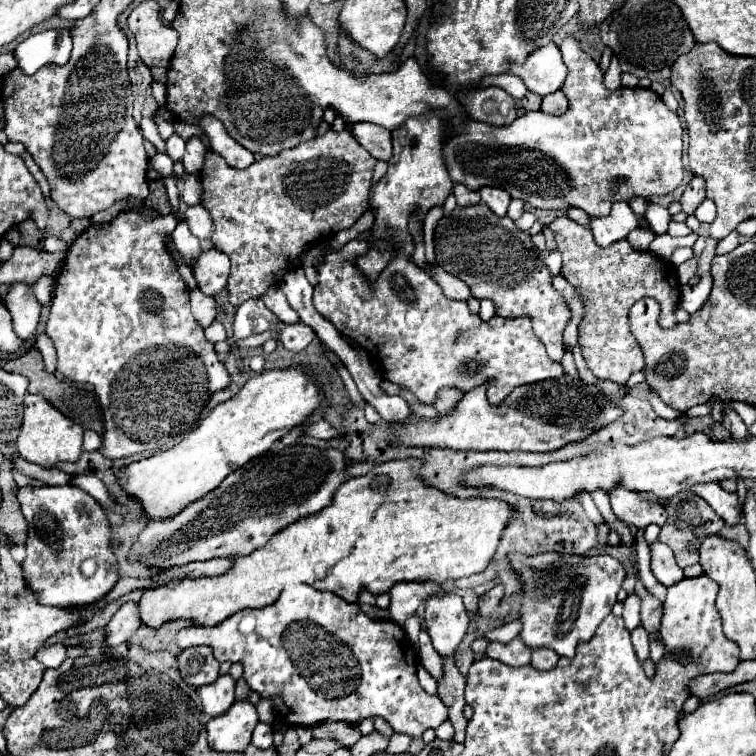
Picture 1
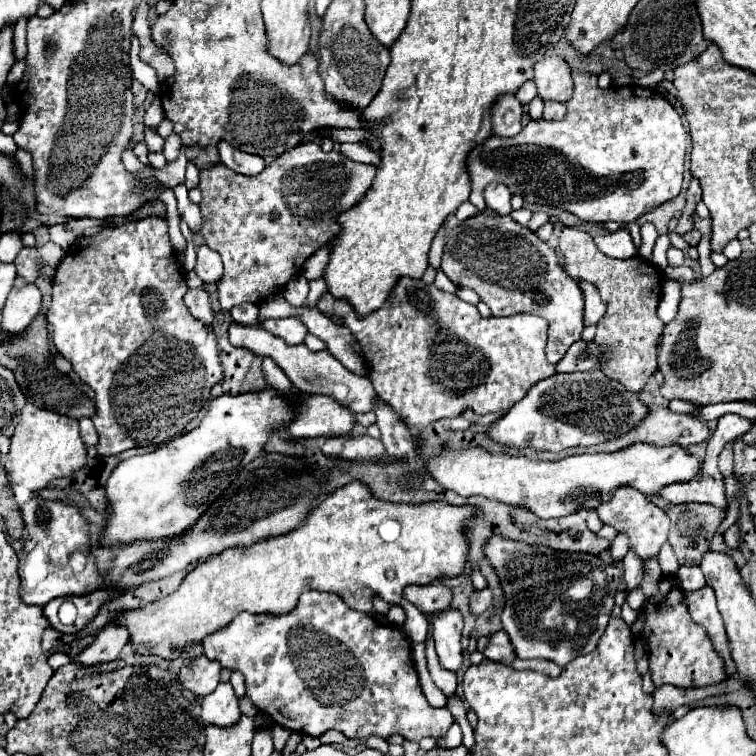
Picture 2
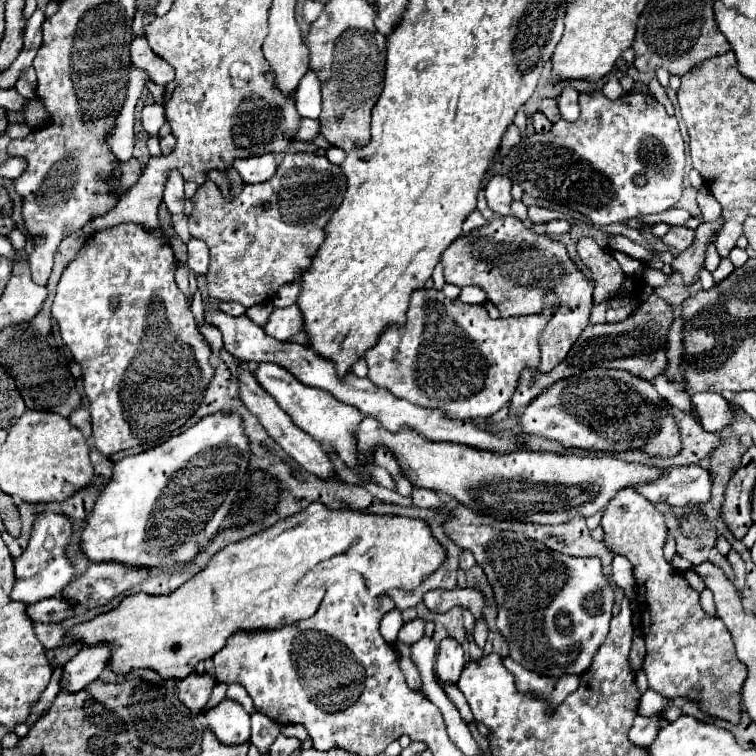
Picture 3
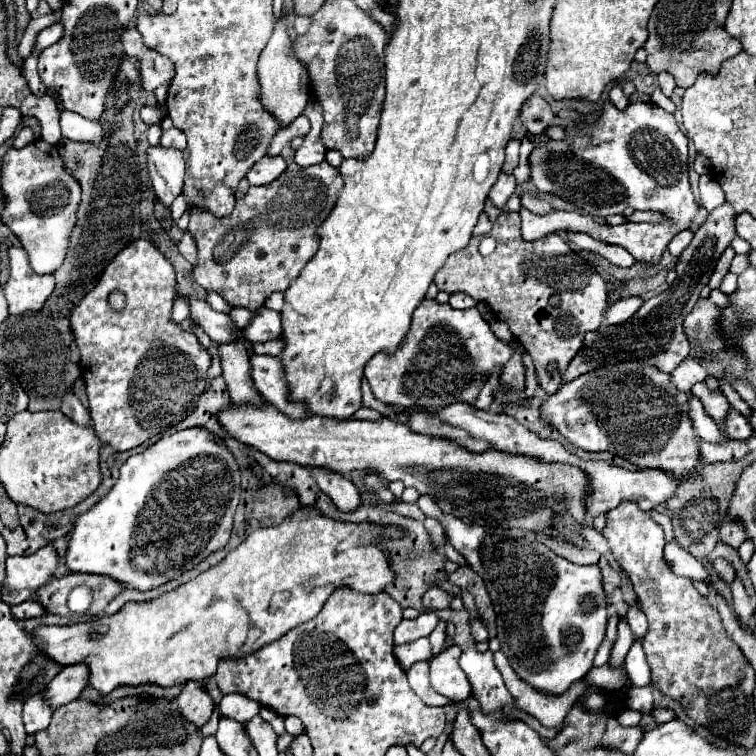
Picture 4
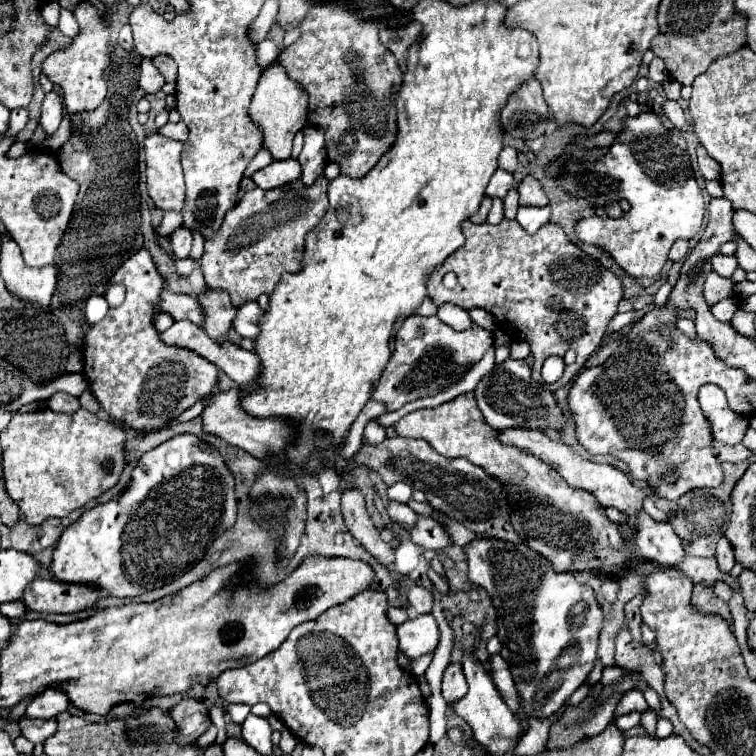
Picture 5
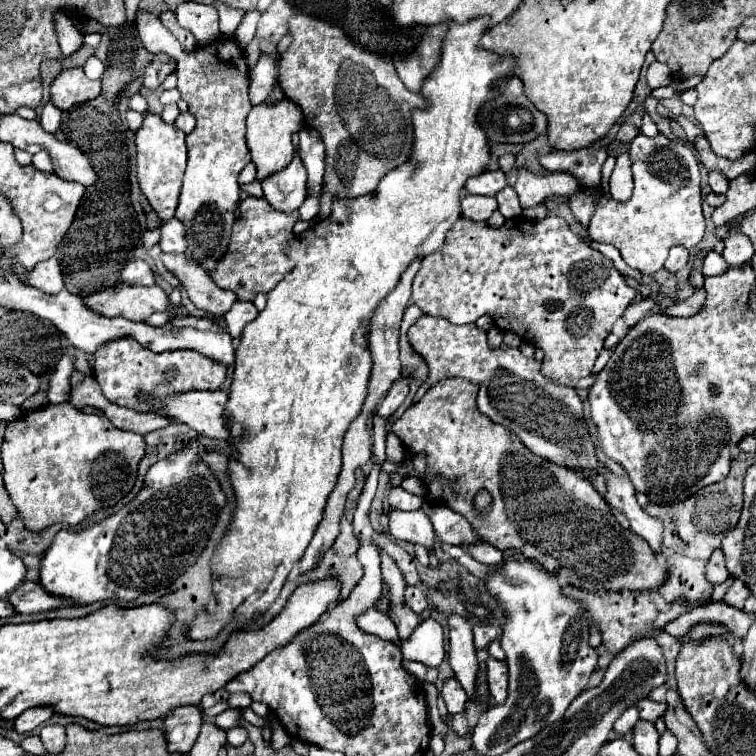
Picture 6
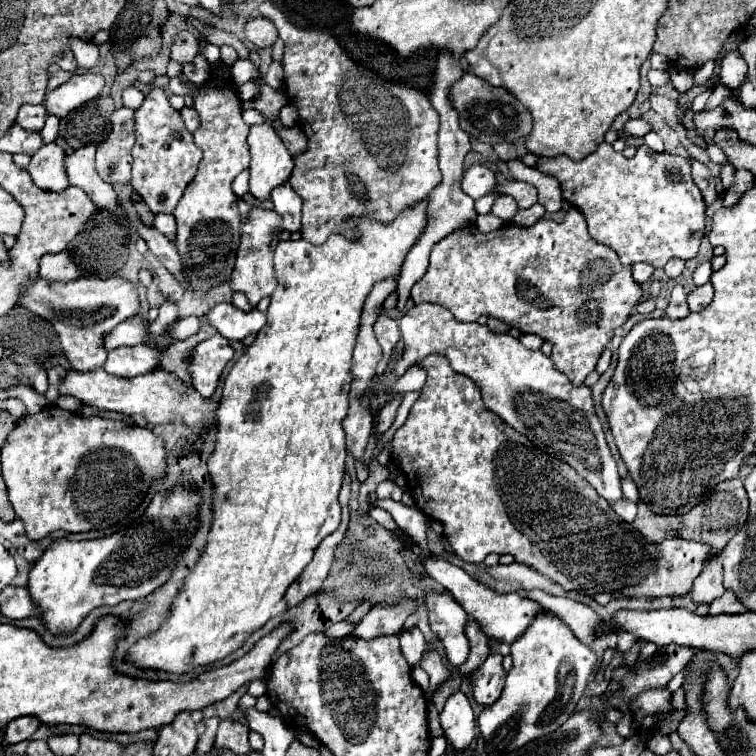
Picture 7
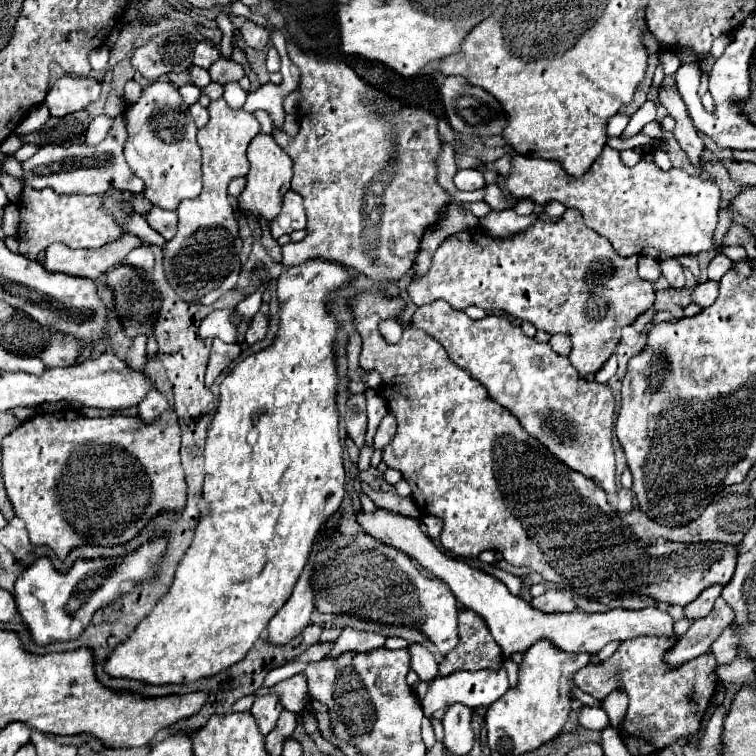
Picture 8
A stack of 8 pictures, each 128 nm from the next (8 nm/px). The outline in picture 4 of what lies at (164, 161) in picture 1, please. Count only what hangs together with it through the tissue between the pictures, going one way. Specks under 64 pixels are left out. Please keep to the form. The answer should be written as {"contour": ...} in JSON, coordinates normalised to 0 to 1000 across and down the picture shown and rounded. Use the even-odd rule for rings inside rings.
{"contour":[[[188,140],[185,143],[185,156],[198,167],[198,164],[209,164],[212,153],[209,153],[209,143],[206,140]]]}

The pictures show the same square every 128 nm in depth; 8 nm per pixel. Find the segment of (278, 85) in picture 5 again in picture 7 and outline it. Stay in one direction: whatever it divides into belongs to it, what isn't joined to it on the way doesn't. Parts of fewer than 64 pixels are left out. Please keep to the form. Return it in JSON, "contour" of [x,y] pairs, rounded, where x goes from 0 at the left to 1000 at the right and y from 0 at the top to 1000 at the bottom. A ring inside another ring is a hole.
{"contour":[[[381,138],[381,140],[373,143],[370,156],[373,156],[373,161],[381,164],[381,167],[392,167],[392,164],[394,164],[394,148],[392,148],[392,143],[389,143],[386,138]],[[357,164],[333,167],[328,177],[331,190],[331,257],[341,265],[357,265],[357,254],[384,235],[389,212],[370,185],[370,180],[357,169]]]}

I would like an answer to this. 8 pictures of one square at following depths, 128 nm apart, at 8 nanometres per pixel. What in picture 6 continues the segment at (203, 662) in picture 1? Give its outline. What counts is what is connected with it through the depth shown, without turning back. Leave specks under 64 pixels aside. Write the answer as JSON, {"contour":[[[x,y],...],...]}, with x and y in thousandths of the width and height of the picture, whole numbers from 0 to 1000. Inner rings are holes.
{"contour":[[[259,934],[230,937],[217,950],[217,974],[222,981],[222,995],[249,997],[265,971],[270,944]]]}

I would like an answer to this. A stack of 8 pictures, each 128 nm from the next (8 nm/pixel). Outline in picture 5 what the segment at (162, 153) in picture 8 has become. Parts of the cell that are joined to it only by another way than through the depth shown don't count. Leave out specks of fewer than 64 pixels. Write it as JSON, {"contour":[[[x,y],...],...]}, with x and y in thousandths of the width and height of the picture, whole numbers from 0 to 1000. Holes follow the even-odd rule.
{"contour":[[[212,175],[196,177],[190,185],[193,201],[193,246],[196,259],[212,278],[241,278],[243,270],[243,230],[238,220],[241,188],[220,185]]]}

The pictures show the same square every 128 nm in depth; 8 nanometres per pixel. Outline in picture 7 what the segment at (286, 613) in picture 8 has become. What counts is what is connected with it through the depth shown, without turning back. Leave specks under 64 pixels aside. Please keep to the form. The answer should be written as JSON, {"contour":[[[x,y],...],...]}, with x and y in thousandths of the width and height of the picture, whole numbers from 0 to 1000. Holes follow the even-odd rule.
{"contour":[[[458,627],[452,648],[450,648],[450,669],[452,669],[450,696],[447,696],[447,701],[442,701],[439,706],[434,706],[421,720],[421,725],[415,728],[413,743],[402,751],[399,762],[381,778],[381,783],[376,788],[376,807],[384,807],[384,804],[399,799],[410,786],[418,786],[423,780],[426,770],[431,767],[437,746],[442,741],[442,725],[452,717],[455,704],[460,698],[460,688],[463,688],[463,683],[460,683],[460,661],[463,661],[463,632]]]}

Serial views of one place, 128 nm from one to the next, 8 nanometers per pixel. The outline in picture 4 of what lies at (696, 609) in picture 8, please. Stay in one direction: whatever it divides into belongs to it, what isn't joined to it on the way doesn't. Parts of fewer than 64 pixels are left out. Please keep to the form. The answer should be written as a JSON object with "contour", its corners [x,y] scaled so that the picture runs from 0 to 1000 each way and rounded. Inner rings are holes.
{"contour":[[[958,685],[955,696],[952,696],[952,714],[960,722],[968,722],[968,725],[976,728],[979,720],[987,714],[987,704],[984,704],[979,690],[968,690],[966,685]]]}

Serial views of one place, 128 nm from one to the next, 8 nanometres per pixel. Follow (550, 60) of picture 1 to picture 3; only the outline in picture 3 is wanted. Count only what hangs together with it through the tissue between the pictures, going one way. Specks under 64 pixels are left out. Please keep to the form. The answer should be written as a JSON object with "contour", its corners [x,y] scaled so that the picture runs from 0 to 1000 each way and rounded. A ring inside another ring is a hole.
{"contour":[[[746,116],[743,127],[741,127],[741,151],[746,159],[759,161],[767,153],[767,143],[765,143],[765,122],[759,116]]]}

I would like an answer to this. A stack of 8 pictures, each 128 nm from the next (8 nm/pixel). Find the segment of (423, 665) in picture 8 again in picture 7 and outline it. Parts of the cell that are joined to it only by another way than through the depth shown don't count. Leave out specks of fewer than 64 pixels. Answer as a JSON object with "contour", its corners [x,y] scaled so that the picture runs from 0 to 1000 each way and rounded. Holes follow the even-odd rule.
{"contour":[[[545,831],[545,833],[529,836],[526,844],[529,844],[529,854],[532,854],[532,862],[534,862],[534,870],[540,873],[540,878],[545,884],[556,881],[558,868],[566,862],[566,852],[563,852],[558,836],[553,831]]]}

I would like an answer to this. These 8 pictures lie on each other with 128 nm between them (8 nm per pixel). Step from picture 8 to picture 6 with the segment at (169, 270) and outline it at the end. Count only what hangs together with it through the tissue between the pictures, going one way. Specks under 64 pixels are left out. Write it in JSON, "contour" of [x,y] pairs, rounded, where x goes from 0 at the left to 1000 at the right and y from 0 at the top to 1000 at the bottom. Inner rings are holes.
{"contour":[[[185,13],[180,21],[188,58],[196,69],[217,69],[235,77],[235,119],[249,135],[249,146],[259,153],[259,169],[246,180],[249,222],[243,246],[235,262],[233,288],[246,302],[249,333],[257,347],[267,349],[275,362],[299,336],[310,286],[317,270],[317,225],[331,217],[331,198],[325,193],[325,153],[331,148],[328,130],[328,87],[320,66],[304,53],[286,53],[275,61],[262,61],[257,69],[243,69],[228,42],[214,29]]]}

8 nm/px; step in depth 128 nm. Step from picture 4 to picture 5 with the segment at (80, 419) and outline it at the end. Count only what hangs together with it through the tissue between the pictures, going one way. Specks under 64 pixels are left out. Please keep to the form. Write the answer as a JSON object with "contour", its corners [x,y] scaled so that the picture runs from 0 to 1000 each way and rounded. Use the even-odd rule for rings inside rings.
{"contour":[[[74,519],[69,526],[63,526],[63,537],[74,545],[101,545],[106,540],[106,532],[101,524],[87,519]]]}

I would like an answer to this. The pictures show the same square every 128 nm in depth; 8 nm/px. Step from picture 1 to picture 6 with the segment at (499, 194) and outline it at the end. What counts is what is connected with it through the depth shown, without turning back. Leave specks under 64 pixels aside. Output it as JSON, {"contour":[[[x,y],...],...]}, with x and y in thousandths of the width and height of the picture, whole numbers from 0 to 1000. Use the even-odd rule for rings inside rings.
{"contour":[[[664,225],[656,228],[638,228],[635,233],[627,233],[616,241],[616,254],[619,257],[635,257],[635,259],[656,259],[669,246],[669,233]]]}

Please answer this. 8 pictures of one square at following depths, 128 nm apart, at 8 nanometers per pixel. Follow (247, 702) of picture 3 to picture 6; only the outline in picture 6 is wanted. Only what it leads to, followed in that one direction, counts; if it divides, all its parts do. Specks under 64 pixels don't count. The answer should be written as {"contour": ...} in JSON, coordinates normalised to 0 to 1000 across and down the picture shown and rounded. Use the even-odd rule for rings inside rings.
{"contour":[[[304,937],[304,939],[299,939],[299,942],[288,944],[288,947],[283,947],[278,955],[286,958],[288,963],[294,963],[294,966],[302,966],[304,960],[307,960],[307,963],[315,960],[315,952],[317,952],[317,942],[315,942],[312,937]]]}

